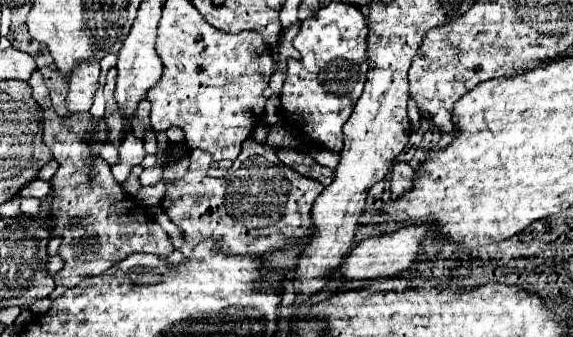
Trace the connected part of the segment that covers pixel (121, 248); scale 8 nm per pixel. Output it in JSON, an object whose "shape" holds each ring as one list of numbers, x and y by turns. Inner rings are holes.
{"shape":[[37,71,27,81,33,89,33,99,43,109,43,141,53,153,53,159,59,161,59,169,51,179,53,199,51,199,51,237,59,237,59,257,65,261,63,269,53,275,55,289,51,297,63,295,67,289,79,285,85,277,101,275,121,259,129,257,131,253,155,253,159,257,167,257,173,253,171,237,151,219,139,213,133,215,127,211,137,211,139,205,133,203,135,199,125,199,123,187,113,179,111,167,95,157,91,157,91,149,85,141,85,131,91,127,91,115,67,115,59,117,51,105,49,91,43,83,43,75],[95,163,95,179,91,177,91,169],[81,221,81,223,75,223],[71,223,71,225,67,225]]}

